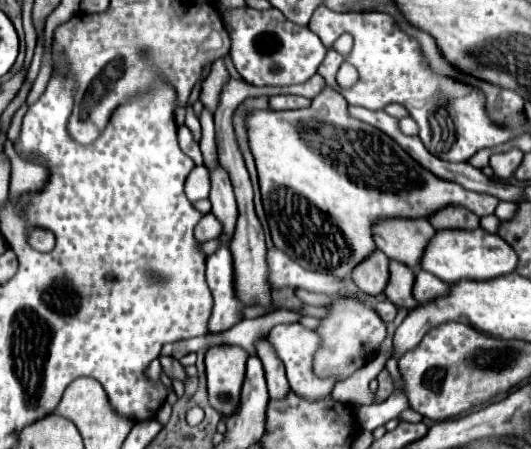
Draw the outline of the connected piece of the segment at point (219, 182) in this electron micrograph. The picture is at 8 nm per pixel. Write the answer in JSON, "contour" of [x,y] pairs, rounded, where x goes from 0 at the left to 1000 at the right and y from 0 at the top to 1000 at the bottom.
{"contour":[[[407,376],[395,385],[397,421],[395,452],[399,457],[397,472],[411,483],[411,492],[418,497],[418,523],[395,537],[377,541],[377,559],[392,572],[399,568],[414,546],[429,546],[429,537],[437,532],[437,519],[444,510],[444,488],[448,488],[448,465],[444,465],[444,443],[441,443],[441,425],[437,425],[437,408],[429,385],[422,385],[422,376]]]}

